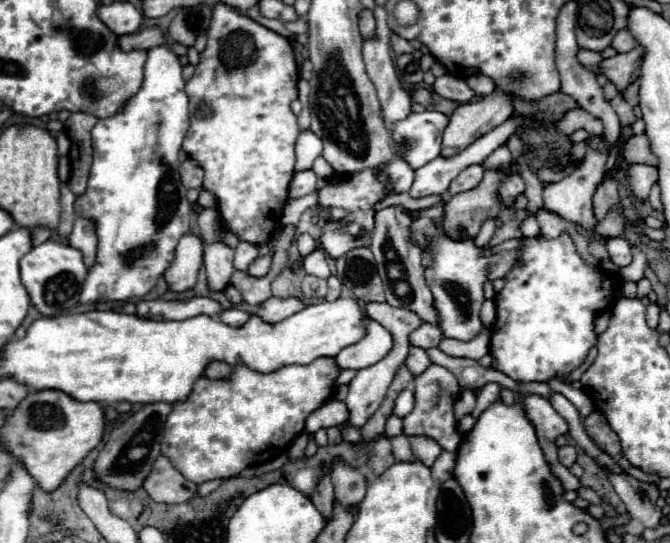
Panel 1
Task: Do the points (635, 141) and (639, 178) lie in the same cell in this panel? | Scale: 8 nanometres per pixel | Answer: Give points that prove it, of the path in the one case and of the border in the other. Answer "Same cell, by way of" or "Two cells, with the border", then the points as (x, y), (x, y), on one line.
Two cells, with the border (626, 166), (642, 163), (657, 167)

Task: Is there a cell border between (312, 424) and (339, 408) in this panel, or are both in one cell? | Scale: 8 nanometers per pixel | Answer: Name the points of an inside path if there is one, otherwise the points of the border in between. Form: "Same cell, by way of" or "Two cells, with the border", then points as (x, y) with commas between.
Same cell, by way of (324, 412)

